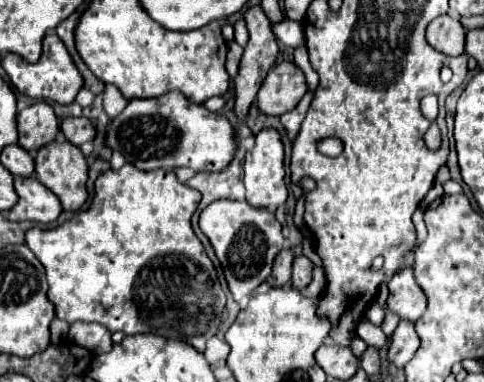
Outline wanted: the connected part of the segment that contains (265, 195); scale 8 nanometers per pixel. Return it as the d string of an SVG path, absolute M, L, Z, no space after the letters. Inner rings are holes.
M265 128L255 136L255 146L243 160L243 184L247 190L247 202L255 208L277 208L287 200L285 168L283 168L283 142L277 130Z

